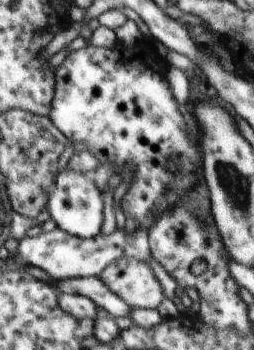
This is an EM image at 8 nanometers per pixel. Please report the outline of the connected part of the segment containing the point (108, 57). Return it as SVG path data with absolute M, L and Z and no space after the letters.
M144 37L141 41L130 47L120 44L113 48L85 45L81 49L70 52L63 63L55 69L55 94L51 105L51 112L48 115L52 123L67 137L68 144L84 143L86 150L96 155L101 164L115 163L118 166L118 170L115 171L116 173L123 171L125 163L132 162L136 164L135 177L132 185L130 185L130 188L121 199L121 204L126 217L133 215L138 226L146 226L148 229L160 213L164 213L167 209L170 209L176 201L191 190L192 186L196 185L195 167L200 163L202 157L202 153L197 148L196 142L193 142L186 135L184 119L182 117L183 113L179 110L179 105L174 99L169 83L167 82L166 75L169 68L170 65L166 60L162 59L160 54L156 52L156 45L154 45L152 38L146 39Z

